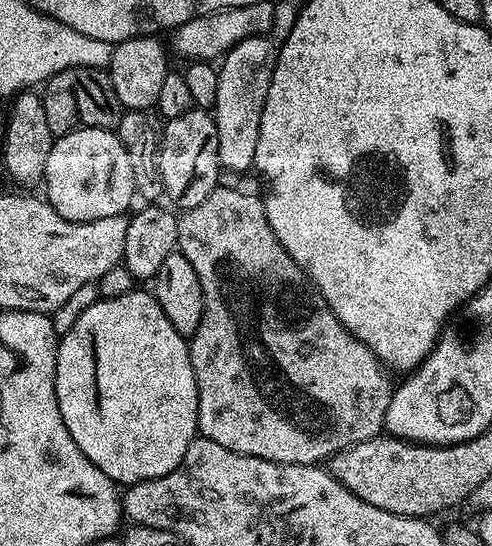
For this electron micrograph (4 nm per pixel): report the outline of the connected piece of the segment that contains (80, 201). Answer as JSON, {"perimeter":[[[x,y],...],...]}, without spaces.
{"perimeter":[[[78,128],[64,136],[55,136],[53,146],[49,150],[49,162],[45,162],[42,187],[47,188],[45,199],[53,206],[53,210],[57,210],[59,217],[78,224],[93,222],[97,218],[124,215],[131,200],[136,199],[129,154],[125,154],[125,146],[121,146],[118,135],[110,128]]]}

